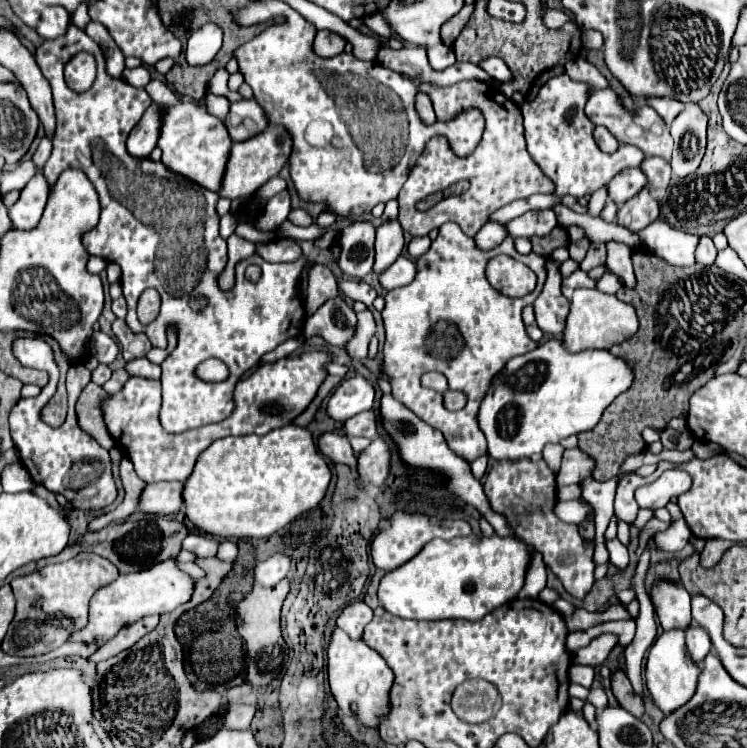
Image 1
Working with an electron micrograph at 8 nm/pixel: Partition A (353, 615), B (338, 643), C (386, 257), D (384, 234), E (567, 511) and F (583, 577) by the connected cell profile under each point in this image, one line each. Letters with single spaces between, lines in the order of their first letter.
A
B
C D
E
F

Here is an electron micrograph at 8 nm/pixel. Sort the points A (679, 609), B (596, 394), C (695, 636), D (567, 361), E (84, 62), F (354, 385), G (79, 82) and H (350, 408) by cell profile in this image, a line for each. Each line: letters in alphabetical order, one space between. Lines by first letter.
A
B D
C
E G
F H

